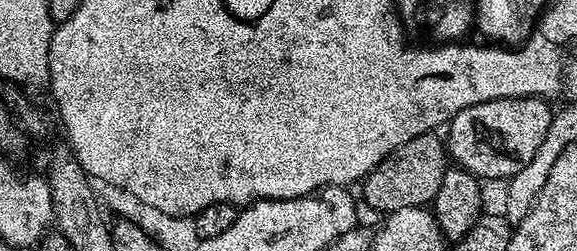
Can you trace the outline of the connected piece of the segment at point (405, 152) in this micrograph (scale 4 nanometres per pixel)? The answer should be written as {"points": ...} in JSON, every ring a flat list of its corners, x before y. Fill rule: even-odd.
{"points":[[435,131,422,133,417,135,417,139,409,139,409,143,397,147,397,151,390,153,374,171,363,178,363,197,368,207,376,209,380,215,401,211,401,207,430,206,448,168,449,158,444,138]]}

